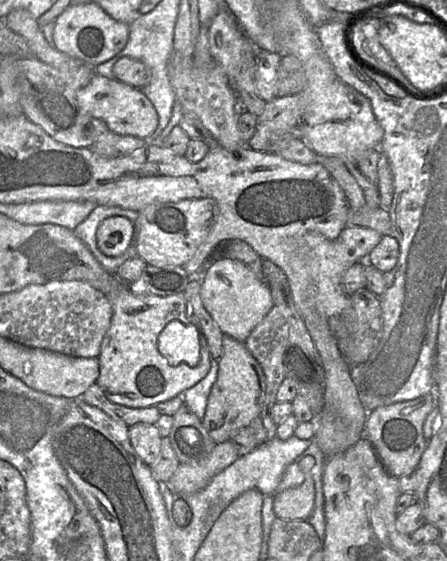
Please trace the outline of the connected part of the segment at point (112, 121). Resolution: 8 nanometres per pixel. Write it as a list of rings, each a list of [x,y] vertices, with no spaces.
[[[95,75],[91,82],[77,94],[79,106],[90,116],[106,123],[108,129],[122,136],[135,136],[148,139],[159,124],[158,113],[146,95],[133,86],[116,79]]]

